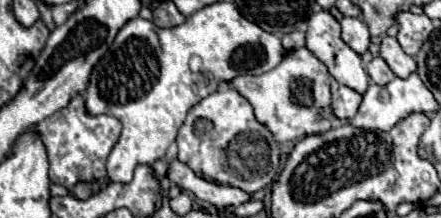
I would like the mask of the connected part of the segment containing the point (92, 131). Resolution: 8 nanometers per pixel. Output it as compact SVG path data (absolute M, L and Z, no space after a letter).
M75 95L75 99L71 99L63 111L57 111L51 115L51 119L37 123L33 131L39 135L39 139L43 139L43 145L47 147L47 157L51 163L49 179L55 185L69 189L79 181L99 181L107 177L107 155L119 141L121 129L123 125L113 115L89 115L83 95Z

